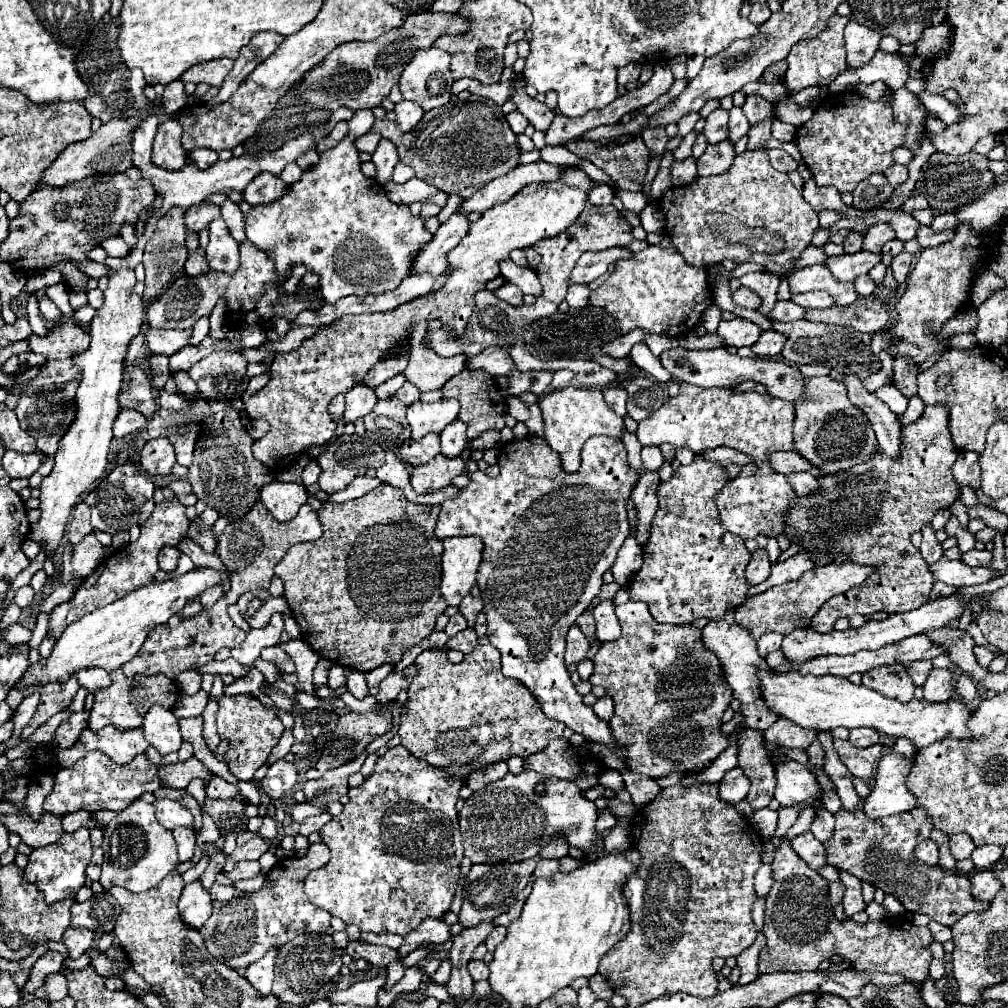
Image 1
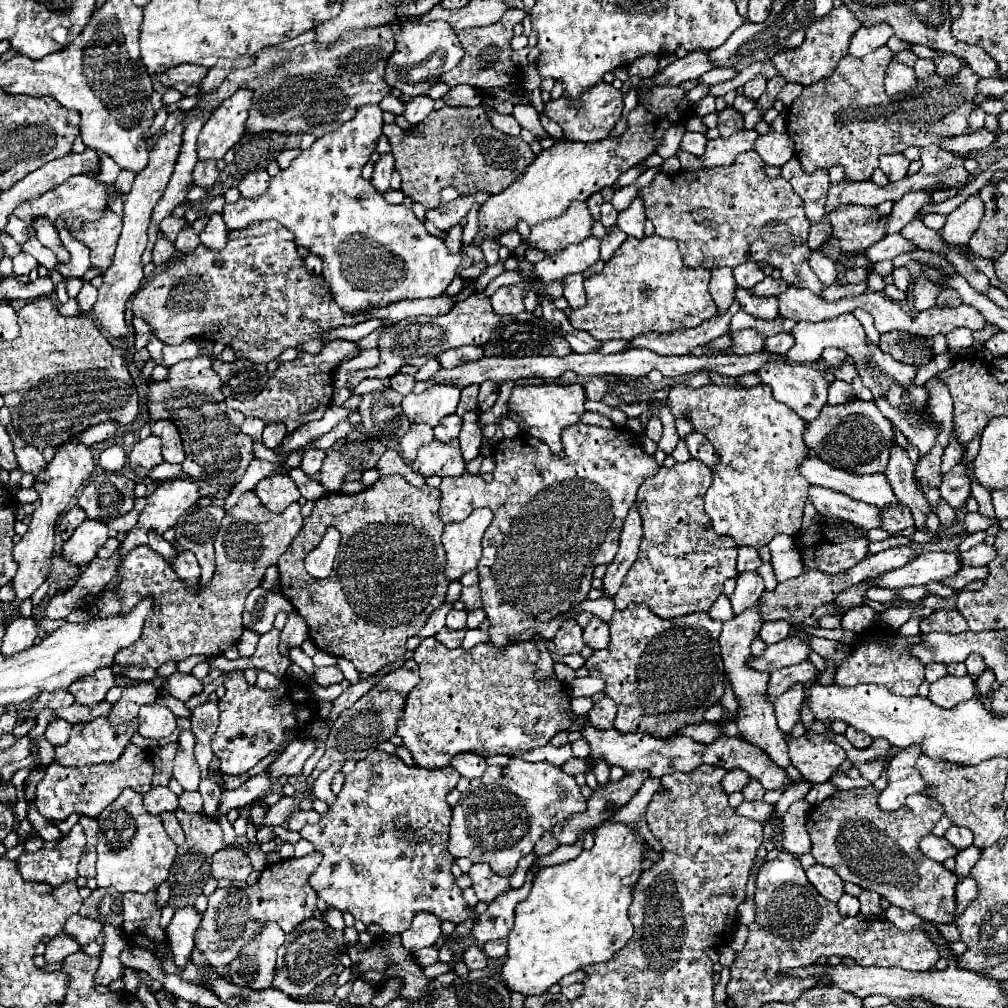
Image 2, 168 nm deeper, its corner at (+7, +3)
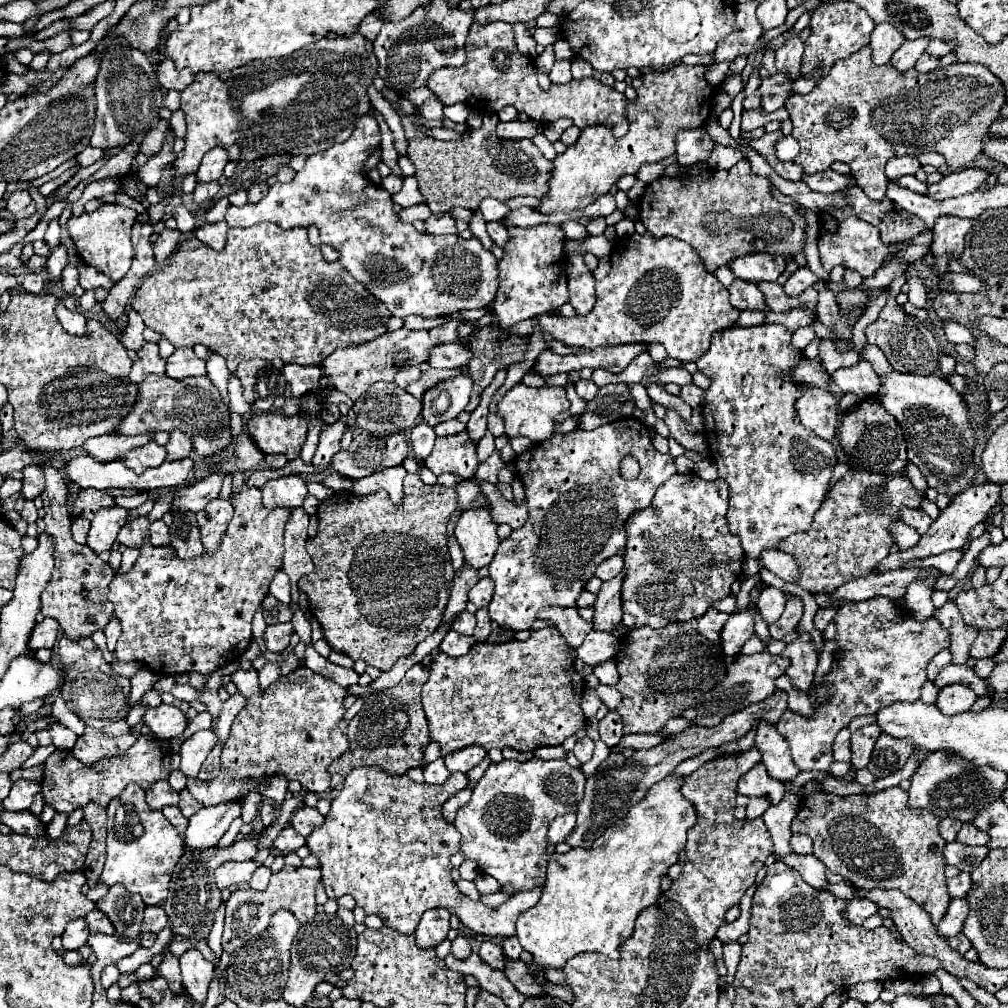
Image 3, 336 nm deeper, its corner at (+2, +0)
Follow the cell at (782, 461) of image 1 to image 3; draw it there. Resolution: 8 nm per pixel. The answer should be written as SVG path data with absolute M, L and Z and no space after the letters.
M902 508L902 510L900 510L900 516L902 516L902 520L904 520L908 526L916 528L916 530L920 532L920 536L924 536L924 534L928 532L930 524L932 524L932 518L930 518L924 510L910 510L910 508Z

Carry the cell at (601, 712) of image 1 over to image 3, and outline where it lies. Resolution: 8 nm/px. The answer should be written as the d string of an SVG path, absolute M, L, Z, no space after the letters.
M608 712L606 718L600 720L600 740L602 740L608 748L612 748L614 744L620 742L622 736L624 736L624 734L622 734L622 720L620 720L618 712Z

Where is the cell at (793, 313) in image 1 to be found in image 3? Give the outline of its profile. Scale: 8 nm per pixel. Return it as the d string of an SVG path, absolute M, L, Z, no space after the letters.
M734 280L728 286L730 292L730 304L740 308L740 310L766 310L766 302L762 292L758 292L756 284L744 282L744 280Z

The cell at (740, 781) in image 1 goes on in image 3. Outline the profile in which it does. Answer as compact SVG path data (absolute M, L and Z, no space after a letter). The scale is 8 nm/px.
M756 764L750 772L746 772L740 782L738 782L738 794L744 794L748 798L752 796L762 796L762 798L768 798L770 804L778 804L786 790L784 790L784 784L770 778L766 768L762 764Z

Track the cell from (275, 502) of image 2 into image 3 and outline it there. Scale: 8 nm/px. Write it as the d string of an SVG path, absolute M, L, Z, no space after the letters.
M282 476L268 480L262 488L262 504L266 508L296 508L308 496L306 482L300 476Z

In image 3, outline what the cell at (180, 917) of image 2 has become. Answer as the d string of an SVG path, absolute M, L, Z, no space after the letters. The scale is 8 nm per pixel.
M188 950L180 956L180 970L184 988L190 992L194 1002L204 1004L208 986L214 978L214 966L198 950Z

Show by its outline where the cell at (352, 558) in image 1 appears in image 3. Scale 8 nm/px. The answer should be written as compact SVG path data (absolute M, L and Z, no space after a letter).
M408 474L404 478L404 498L400 504L394 504L386 490L378 490L378 492L372 492L368 496L338 492L320 504L320 508L318 508L318 520L320 520L318 534L314 540L308 540L308 546L306 546L316 568L314 568L314 572L300 578L298 588L300 588L300 592L304 592L308 596L310 612L320 622L320 626L324 630L324 640L336 652L342 652L342 654L350 656L352 660L364 660L368 666L376 666L380 670L390 670L398 658L410 656L414 652L414 648L442 624L442 610L446 610L446 600L450 598L450 588L452 588L452 578L454 578L454 568L452 568L452 560L448 554L448 540L446 540L446 524L448 524L454 510L456 510L454 488L446 488L440 484L426 486L416 474Z

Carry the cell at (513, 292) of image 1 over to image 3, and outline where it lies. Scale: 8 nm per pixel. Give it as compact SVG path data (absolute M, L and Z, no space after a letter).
M504 224L510 240L504 246L504 256L498 260L498 296L492 304L494 314L504 330L516 326L532 316L554 312L568 298L566 282L566 252L564 252L564 232L558 224L540 224L534 228L520 228L516 224Z

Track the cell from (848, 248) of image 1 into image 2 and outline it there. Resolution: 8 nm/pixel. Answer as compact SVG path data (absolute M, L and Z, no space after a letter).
M841 205L831 213L831 225L843 251L867 249L881 241L885 233L885 217L875 207Z

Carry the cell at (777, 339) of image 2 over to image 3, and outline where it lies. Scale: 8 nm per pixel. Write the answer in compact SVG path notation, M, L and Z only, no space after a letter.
M812 326L798 328L798 330L794 332L794 336L792 336L792 346L798 348L798 350L804 350L804 348L814 340L814 338L818 338L818 336L816 336L816 332L814 332Z

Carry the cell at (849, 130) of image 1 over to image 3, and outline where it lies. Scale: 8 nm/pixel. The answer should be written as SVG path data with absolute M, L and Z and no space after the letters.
M870 46L862 48L846 60L836 60L828 76L808 94L798 94L788 100L786 110L794 124L792 136L800 144L800 156L794 164L802 166L806 174L818 174L840 160L850 166L852 176L864 194L872 200L882 200L886 194L884 166L896 156L918 156L922 152L938 152L952 168L966 168L982 150L982 138L990 124L1000 116L1000 108L1006 102L1006 90L1002 82L982 64L950 64L934 72L898 72L890 62L876 66L872 62Z

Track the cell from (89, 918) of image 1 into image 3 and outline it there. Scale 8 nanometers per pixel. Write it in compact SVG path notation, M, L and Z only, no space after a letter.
M116 884L108 890L108 894L102 900L96 902L96 908L110 918L118 936L132 940L138 938L142 926L142 914L146 908L138 894L126 892L122 884Z

